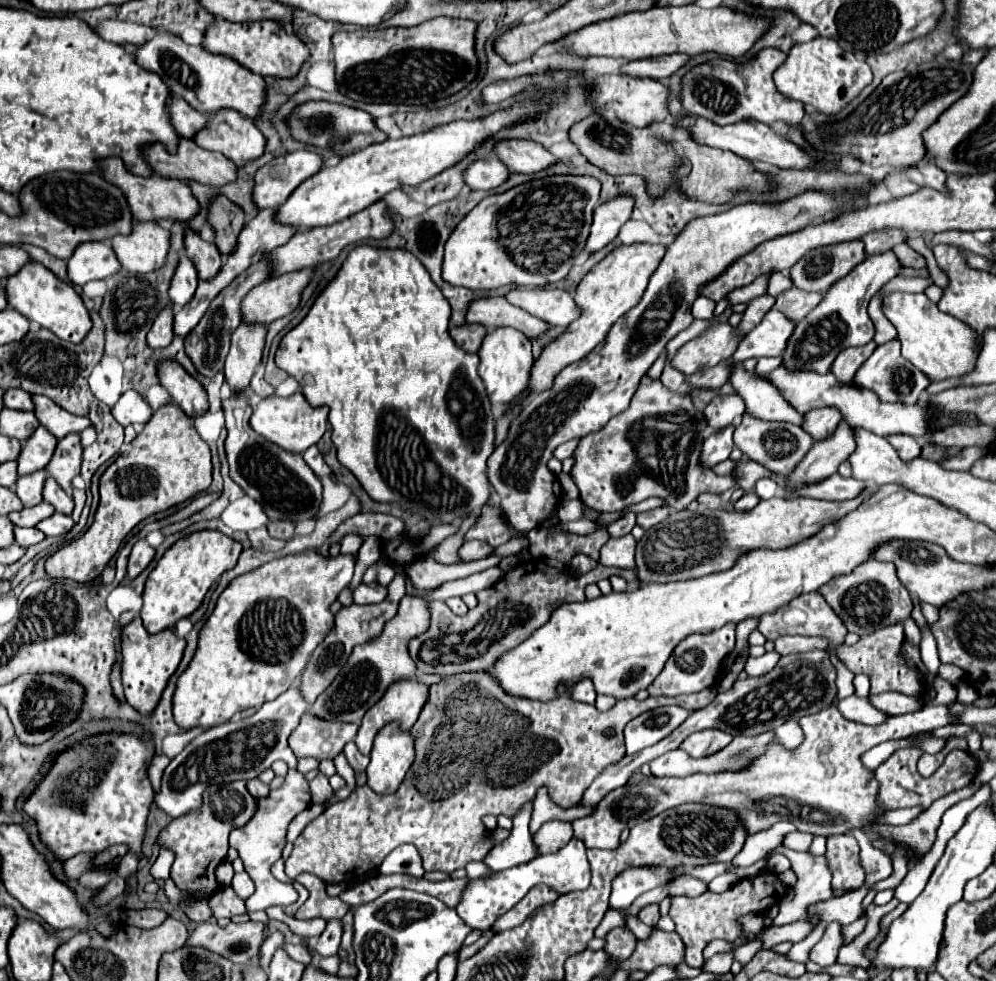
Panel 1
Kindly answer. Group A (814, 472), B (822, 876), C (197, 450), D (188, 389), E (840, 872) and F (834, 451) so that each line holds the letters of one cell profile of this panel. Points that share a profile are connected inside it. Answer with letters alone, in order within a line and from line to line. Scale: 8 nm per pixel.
A F
B
C
D
E

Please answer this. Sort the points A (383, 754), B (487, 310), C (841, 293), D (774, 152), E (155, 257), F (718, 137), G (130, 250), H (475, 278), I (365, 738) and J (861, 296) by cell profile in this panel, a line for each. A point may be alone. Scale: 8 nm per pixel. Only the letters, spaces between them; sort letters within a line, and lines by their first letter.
A
B
C J
D F
E G
H
I

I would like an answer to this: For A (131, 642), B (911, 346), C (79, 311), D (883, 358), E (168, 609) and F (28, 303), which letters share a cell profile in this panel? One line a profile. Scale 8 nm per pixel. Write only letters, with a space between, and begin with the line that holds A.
A
B
C F
D
E

